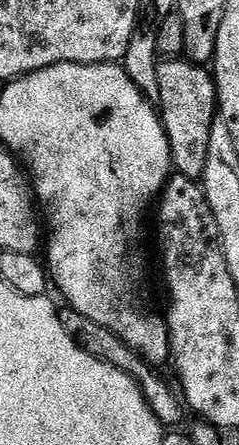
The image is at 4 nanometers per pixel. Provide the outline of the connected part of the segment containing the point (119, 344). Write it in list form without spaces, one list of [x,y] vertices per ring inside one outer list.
[[[71,308],[61,309],[60,319],[62,320],[62,328],[66,328],[66,332],[70,332],[70,336],[76,341],[78,348],[82,348],[86,352],[90,352],[90,356],[94,356],[98,360],[126,372],[126,376],[130,376],[130,380],[134,380],[134,384],[138,384],[150,412],[160,421],[161,426],[165,428],[179,427],[176,425],[180,422],[181,399],[175,389],[172,391],[148,367],[147,360],[143,358],[145,355],[141,351],[135,350],[133,346],[123,342],[117,334],[110,332],[110,328],[102,328],[102,324],[94,324],[94,320],[86,320],[86,316],[82,316],[77,310]]]

